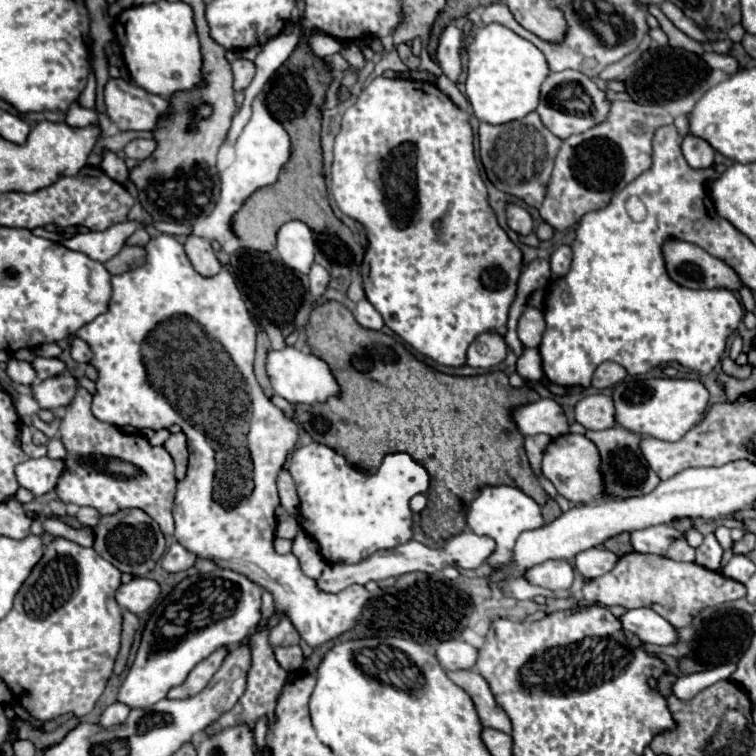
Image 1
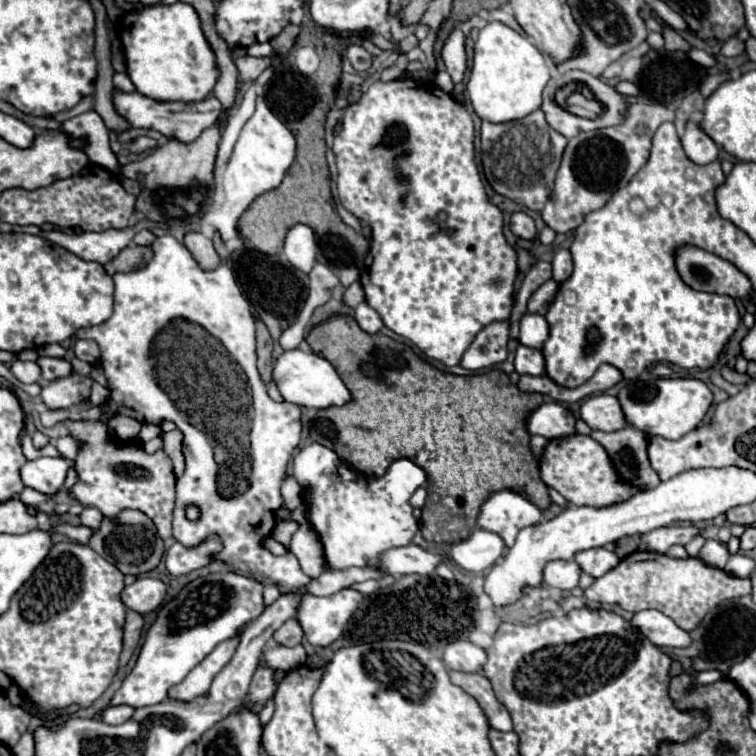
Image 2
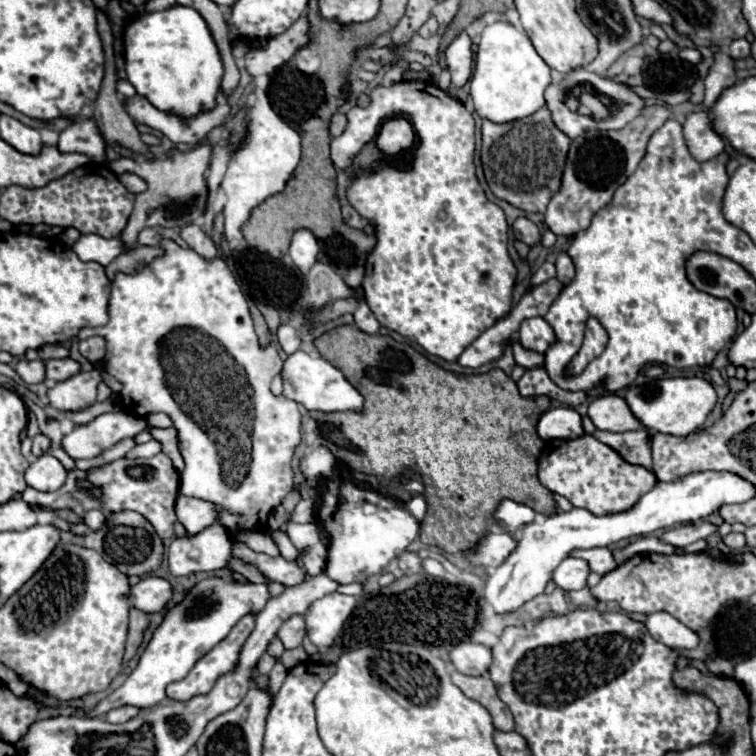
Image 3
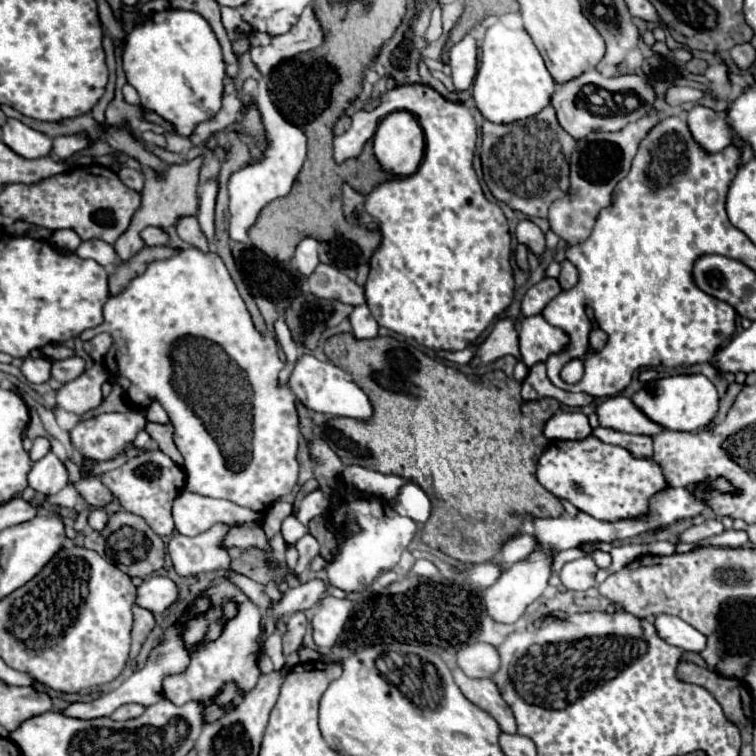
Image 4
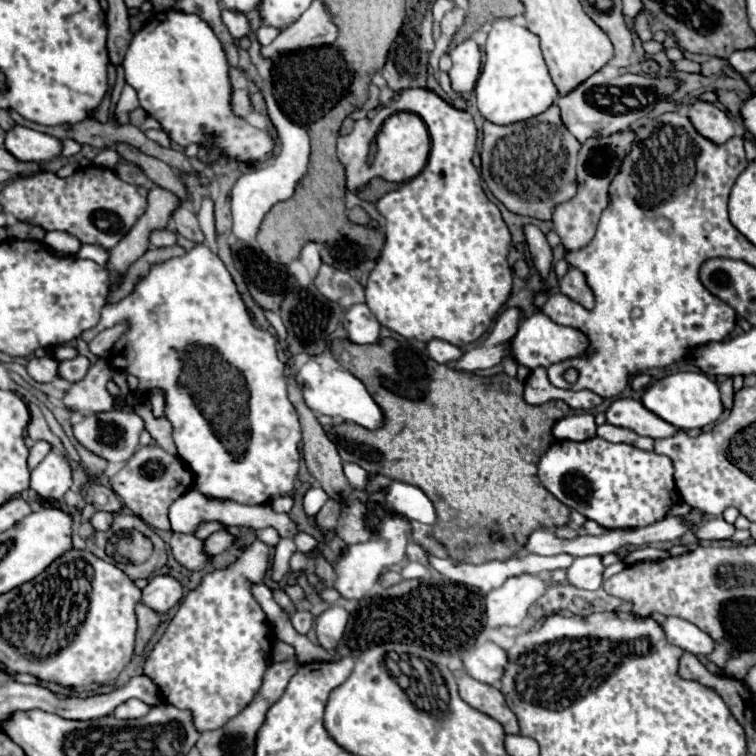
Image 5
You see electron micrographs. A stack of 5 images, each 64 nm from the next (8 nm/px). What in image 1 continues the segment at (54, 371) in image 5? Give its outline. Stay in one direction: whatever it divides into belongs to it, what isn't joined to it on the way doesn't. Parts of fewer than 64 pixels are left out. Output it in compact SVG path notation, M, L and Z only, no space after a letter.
M16 358L8 360L8 364L6 364L6 374L8 374L8 378L10 378L12 382L16 382L16 384L26 384L26 386L30 386L30 384L36 380L36 372L34 372L32 364L30 364L30 362L16 360Z

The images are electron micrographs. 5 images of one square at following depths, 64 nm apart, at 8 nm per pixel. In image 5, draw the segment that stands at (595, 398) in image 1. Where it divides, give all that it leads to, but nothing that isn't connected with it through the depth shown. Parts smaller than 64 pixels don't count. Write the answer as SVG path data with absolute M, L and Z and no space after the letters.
M618 398L606 408L606 422L618 428L628 428L648 438L668 438L676 432L674 426L646 410L638 400Z

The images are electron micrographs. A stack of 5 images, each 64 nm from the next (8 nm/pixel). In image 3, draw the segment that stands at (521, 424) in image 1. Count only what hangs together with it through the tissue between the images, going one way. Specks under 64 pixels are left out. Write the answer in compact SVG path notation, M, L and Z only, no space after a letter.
M550 408L546 410L536 424L536 432L542 440L570 440L584 434L580 414L572 408Z

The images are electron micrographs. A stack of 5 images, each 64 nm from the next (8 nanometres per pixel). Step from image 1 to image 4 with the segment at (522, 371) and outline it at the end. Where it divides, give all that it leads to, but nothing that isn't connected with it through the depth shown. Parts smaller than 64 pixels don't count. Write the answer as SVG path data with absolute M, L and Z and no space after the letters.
M510 318L498 320L494 324L494 330L488 334L488 338L480 344L478 354L474 356L470 366L486 366L494 362L500 356L512 354L516 360L520 360L520 350L518 350L518 334L516 334L516 324Z

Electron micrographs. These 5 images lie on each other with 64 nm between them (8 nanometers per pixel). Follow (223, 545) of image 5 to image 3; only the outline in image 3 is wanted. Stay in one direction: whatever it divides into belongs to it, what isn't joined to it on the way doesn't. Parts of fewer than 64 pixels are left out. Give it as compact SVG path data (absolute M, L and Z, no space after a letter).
M250 532L250 534L240 534L240 540L244 540L250 548L254 548L256 552L264 552L268 556L278 556L280 550L274 544L274 540L270 538L268 532Z

